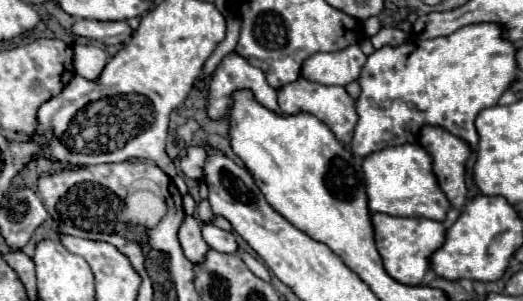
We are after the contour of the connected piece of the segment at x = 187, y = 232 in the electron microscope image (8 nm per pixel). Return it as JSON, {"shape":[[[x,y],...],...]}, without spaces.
{"shape":[[[186,218],[182,222],[182,226],[180,226],[180,232],[178,232],[178,238],[180,238],[180,244],[182,244],[184,256],[190,262],[194,262],[194,264],[204,262],[206,252],[210,250],[210,246],[204,242],[200,230],[202,230],[202,224],[198,224],[198,220]]]}

